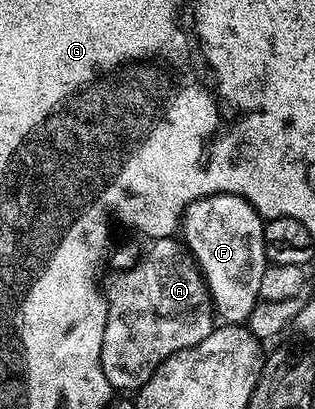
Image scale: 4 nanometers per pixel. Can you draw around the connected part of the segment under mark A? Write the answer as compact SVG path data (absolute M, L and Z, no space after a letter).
M176 236L156 237L144 247L145 254L129 269L130 275L138 277L141 282L136 285L135 282L129 281L124 285L123 282L117 281L107 289L109 310L107 327L103 327L101 366L103 375L107 375L107 383L111 383L115 391L141 389L168 357L187 347L195 347L195 343L203 343L203 339L207 339L207 335L211 335L215 328L213 300L208 286L205 285L205 277L192 253Z

